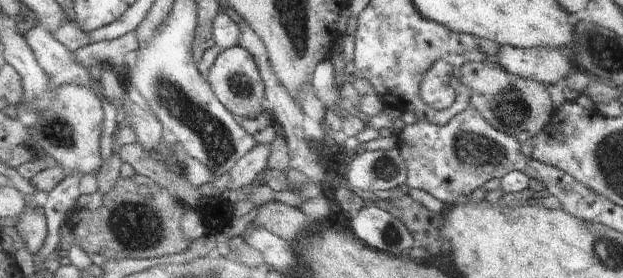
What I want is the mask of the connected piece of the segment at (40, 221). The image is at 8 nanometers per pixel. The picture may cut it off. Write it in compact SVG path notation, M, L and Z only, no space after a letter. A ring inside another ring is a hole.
M25 204L16 225L19 237L25 241L26 249L36 254L47 237L47 224L45 211L39 207L29 207Z

